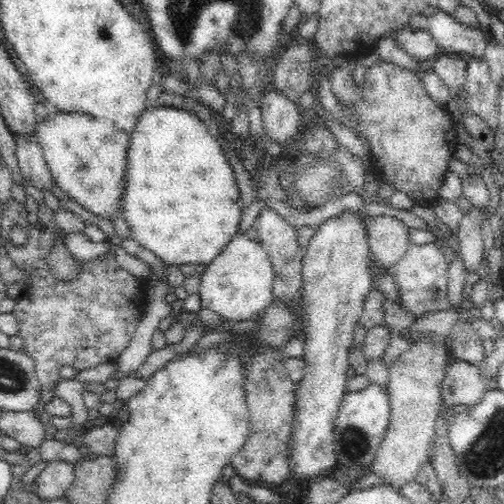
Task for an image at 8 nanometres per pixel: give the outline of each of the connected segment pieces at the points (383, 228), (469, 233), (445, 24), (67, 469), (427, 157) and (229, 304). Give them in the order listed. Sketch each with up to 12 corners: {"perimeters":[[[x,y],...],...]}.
{"perimeters":[[[398,217],[367,224],[374,259],[388,270],[412,246]],[[464,213],[456,236],[468,271],[476,271],[482,256],[484,213]],[[438,9],[427,31],[440,54],[485,61],[481,28],[464,27]],[[50,461],[34,481],[45,501],[62,498],[75,479],[74,464]],[[368,67],[352,109],[383,182],[439,197],[455,120],[421,74]],[[236,235],[206,266],[202,308],[250,321],[273,301],[258,240]]]}

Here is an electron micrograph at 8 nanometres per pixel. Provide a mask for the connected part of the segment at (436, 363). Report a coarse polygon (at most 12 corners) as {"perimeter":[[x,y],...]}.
{"perimeter":[[446,346],[387,369],[389,424],[367,470],[398,492],[431,458]]}

